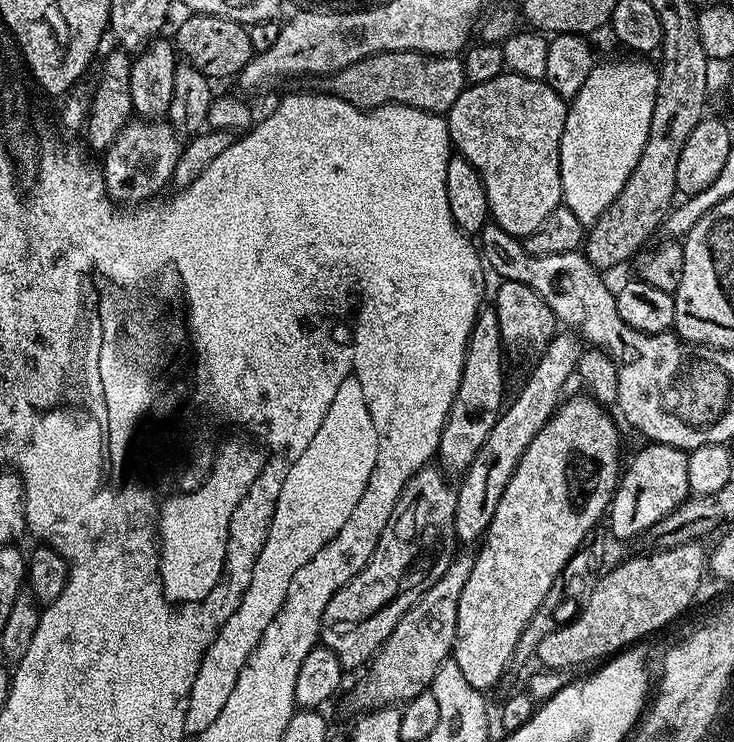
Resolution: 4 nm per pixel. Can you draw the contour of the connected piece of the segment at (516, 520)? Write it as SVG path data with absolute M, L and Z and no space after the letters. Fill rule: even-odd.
M569 395L546 426L534 434L534 442L526 446L526 454L522 454L510 482L506 482L506 490L502 490L498 510L494 510L494 518L476 552L474 570L470 570L470 578L462 586L462 598L458 598L458 630L451 659L458 662L466 682L475 688L489 690L503 678L508 663L513 663L522 630L526 630L526 624L534 618L538 606L542 606L542 598L546 598L568 559L595 529L592 527L605 519L622 475L620 432L608 413L611 411L591 396L579 395Z

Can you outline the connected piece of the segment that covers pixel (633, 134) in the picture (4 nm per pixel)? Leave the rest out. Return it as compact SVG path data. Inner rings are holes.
M648 64L596 66L568 104L560 143L562 202L585 226L595 224L610 202L618 198L642 154L642 146L646 146L657 75L657 69Z

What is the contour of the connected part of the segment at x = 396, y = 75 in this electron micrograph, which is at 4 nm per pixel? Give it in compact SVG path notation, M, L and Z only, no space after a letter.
M383 52L374 54L370 58L362 58L342 70L333 72L327 77L326 88L331 95L349 100L356 108L371 110L381 108L384 104L401 104L417 108L423 112L447 114L452 109L454 102L463 94L466 87L464 79L464 61L459 55L431 56L425 52Z

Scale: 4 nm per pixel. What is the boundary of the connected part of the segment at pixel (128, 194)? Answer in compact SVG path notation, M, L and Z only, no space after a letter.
M133 118L114 138L114 142L103 153L102 171L104 173L104 185L108 191L108 197L120 206L139 206L145 202L151 201L164 187L168 188L172 171L179 160L182 149L181 137L172 129L171 124L167 122L157 122L147 118Z

